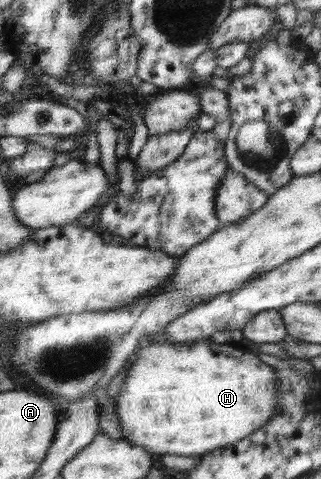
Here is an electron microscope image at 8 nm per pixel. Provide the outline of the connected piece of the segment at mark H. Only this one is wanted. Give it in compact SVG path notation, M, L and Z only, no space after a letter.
M145 336L129 367L127 379L115 399L115 415L123 430L123 440L146 449L148 453L199 457L215 449L235 445L267 425L275 413L275 395L279 389L277 368L260 362L259 356L243 350L239 344L217 344L209 339L192 343L153 343Z

